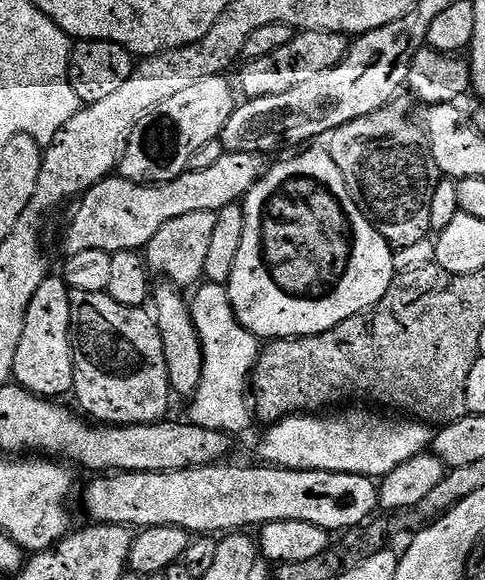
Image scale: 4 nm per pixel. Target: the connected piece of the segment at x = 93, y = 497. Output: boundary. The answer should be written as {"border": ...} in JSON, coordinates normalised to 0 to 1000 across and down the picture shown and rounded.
{"border":[[[445,800],[441,803],[416,803],[396,810],[375,810],[373,814],[229,814],[219,821],[196,821],[188,833],[171,845],[171,872],[179,878],[179,886],[190,902],[219,903],[225,907],[258,907],[264,910],[301,910],[305,907],[355,907],[373,910],[402,924],[443,924],[449,914],[458,917],[493,917],[503,910],[532,910],[555,903],[563,897],[629,897],[629,903],[654,903],[654,910],[676,917],[713,917],[746,909],[751,902],[767,891],[771,879],[784,878],[781,841],[775,826],[755,824],[742,817],[705,817],[703,814],[670,814],[668,810],[588,810],[573,803],[532,800],[534,803],[468,803],[470,800]]]}

